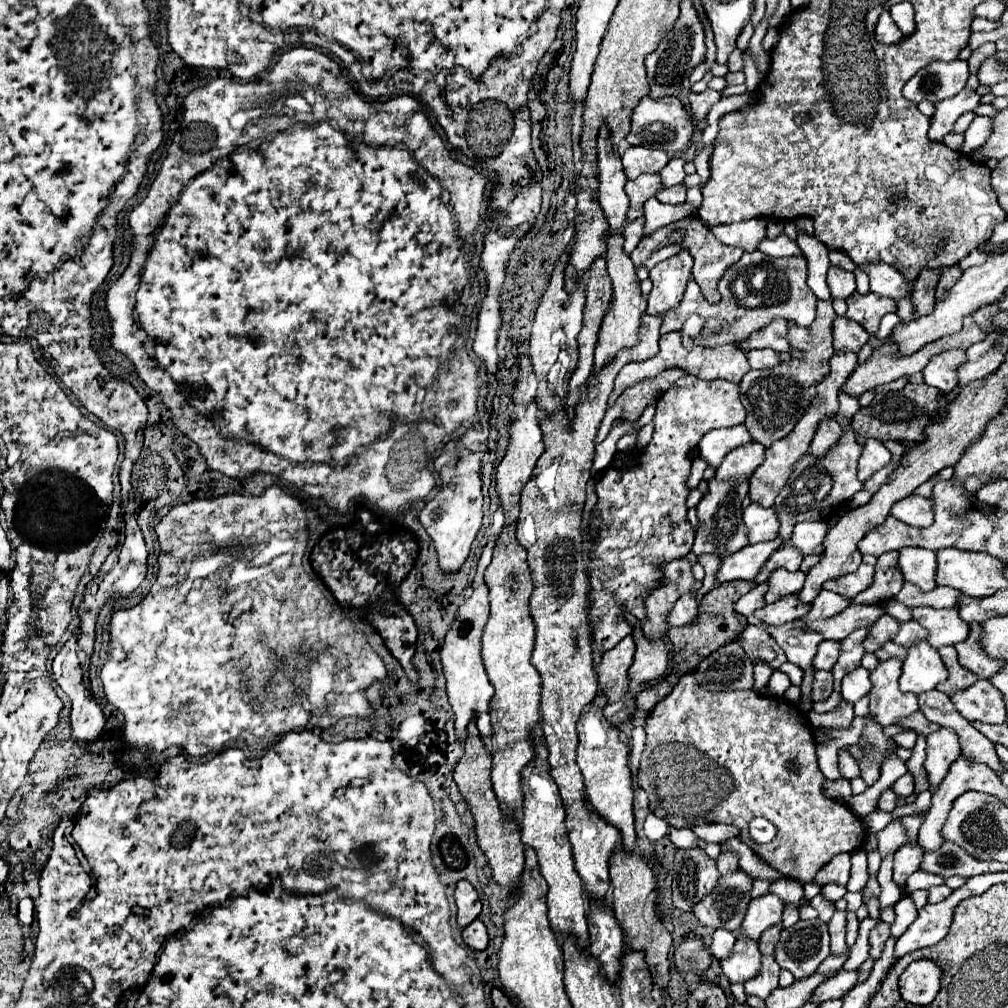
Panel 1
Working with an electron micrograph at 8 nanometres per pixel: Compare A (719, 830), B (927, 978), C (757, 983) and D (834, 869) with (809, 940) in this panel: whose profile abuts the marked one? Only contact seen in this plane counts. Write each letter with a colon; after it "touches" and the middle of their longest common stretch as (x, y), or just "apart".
A: apart
B: apart
C: touches (777, 962)
D: apart

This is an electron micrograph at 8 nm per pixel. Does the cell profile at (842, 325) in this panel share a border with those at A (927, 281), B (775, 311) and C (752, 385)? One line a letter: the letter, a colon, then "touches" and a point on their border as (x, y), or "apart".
A: apart
B: apart
C: touches (832, 334)

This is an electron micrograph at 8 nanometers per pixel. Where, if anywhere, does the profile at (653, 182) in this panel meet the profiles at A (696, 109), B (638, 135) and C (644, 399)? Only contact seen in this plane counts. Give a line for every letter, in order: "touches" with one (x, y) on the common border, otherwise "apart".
A: apart
B: apart
C: apart

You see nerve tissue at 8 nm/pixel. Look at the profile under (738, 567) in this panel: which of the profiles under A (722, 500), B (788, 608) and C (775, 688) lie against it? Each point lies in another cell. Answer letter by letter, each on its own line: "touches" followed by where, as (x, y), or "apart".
A: touches (735, 551)
B: apart
C: apart

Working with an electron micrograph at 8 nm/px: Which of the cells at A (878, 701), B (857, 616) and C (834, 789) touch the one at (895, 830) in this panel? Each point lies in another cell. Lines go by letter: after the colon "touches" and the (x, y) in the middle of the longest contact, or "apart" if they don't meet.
A: apart
B: apart
C: apart

